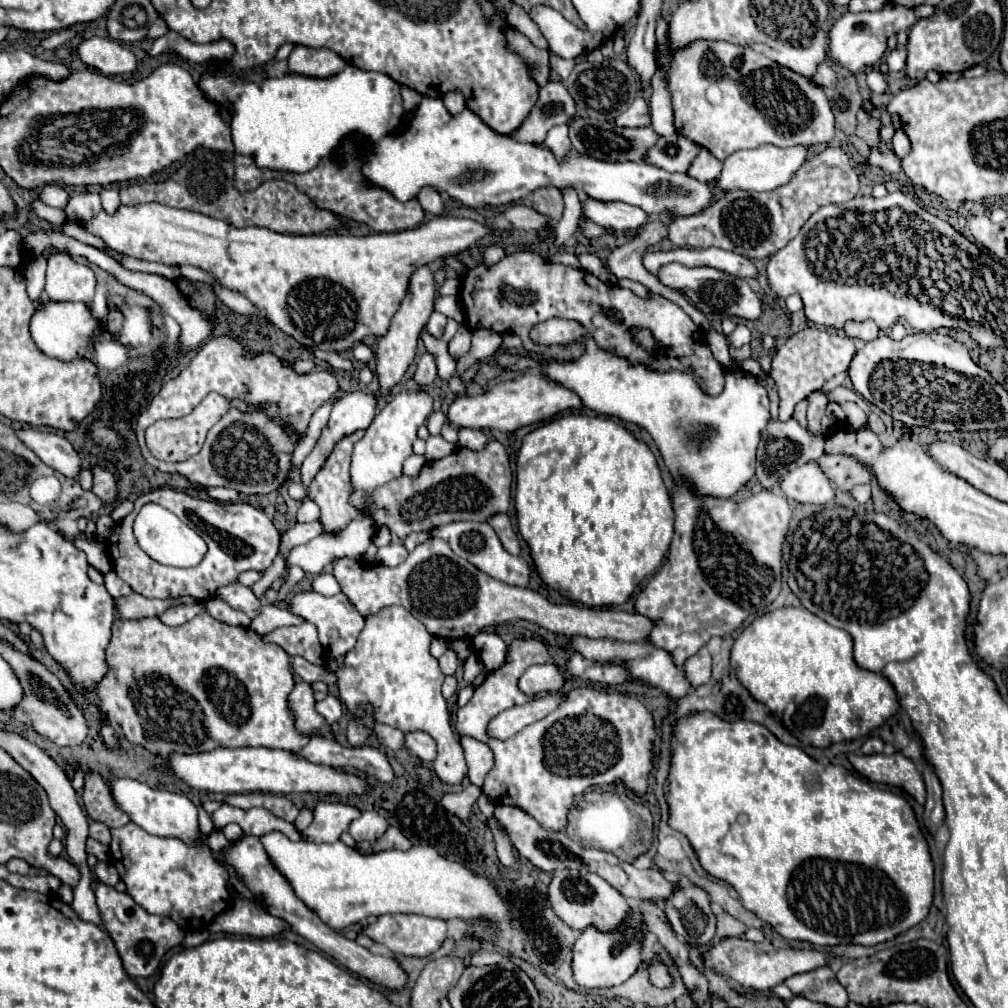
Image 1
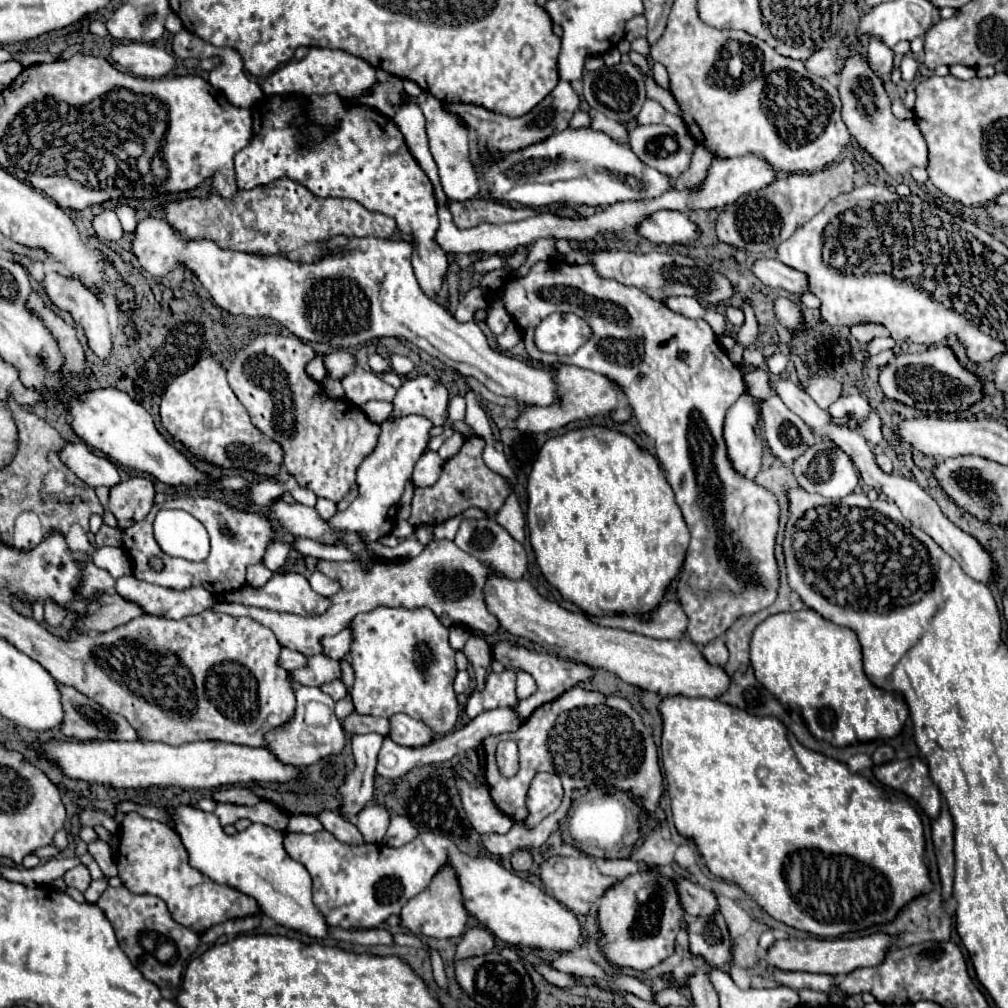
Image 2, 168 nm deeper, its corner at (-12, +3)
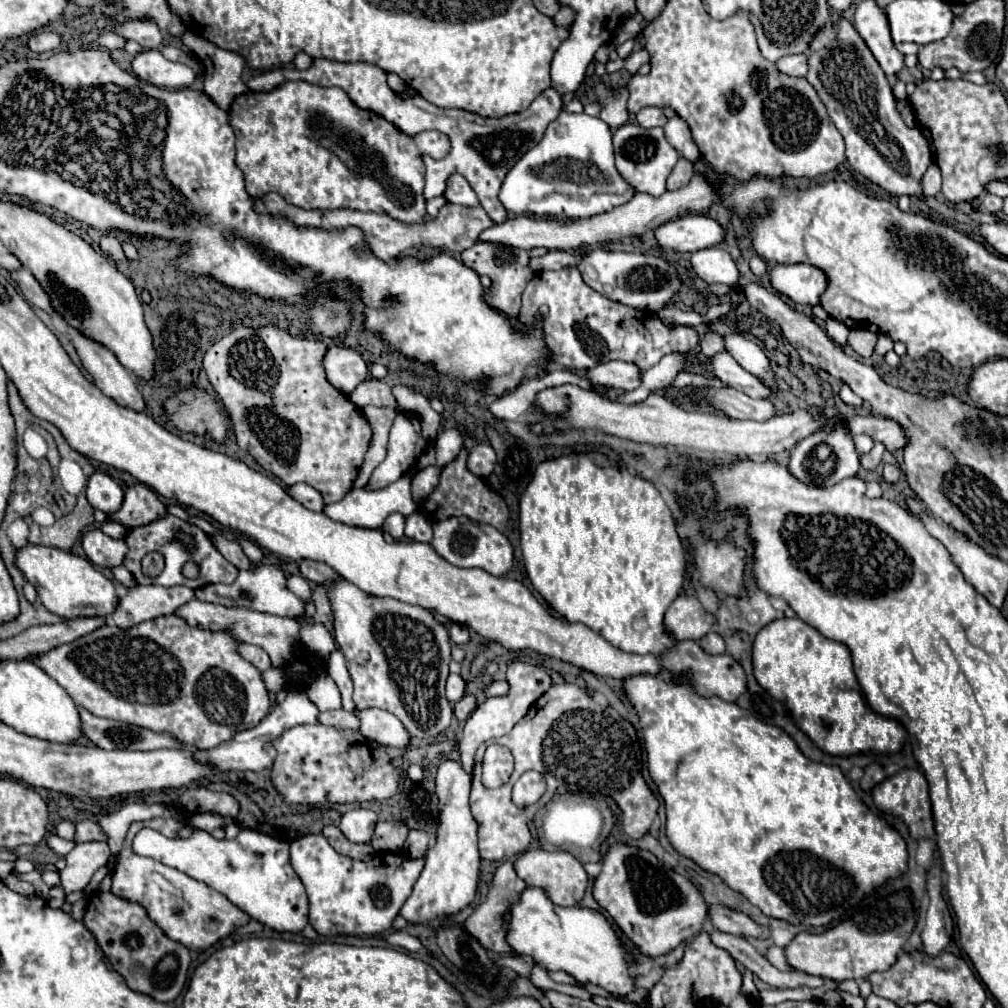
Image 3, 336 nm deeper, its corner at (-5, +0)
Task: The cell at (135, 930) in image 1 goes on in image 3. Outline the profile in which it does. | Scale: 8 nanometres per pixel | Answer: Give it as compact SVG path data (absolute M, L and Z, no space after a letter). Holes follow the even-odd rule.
M95 893L87 901L83 923L93 933L105 959L125 979L129 989L161 1003L171 1003L181 995L191 965L189 949L171 941L153 921L149 921L141 905L119 899L113 893ZM165 955L171 955L171 959L163 959Z

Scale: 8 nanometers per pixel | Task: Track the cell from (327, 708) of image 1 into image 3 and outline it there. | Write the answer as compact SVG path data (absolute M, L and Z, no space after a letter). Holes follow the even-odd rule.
M335 649L335 651L329 655L327 673L329 673L329 677L337 683L338 689L341 691L343 709L355 711L355 703L353 703L353 681L351 681L351 675L349 675L349 671L347 671L345 655L343 655L341 649Z

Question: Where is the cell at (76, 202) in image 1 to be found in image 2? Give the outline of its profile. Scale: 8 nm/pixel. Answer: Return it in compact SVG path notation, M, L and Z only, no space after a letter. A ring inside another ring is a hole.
M102 208L94 220L92 220L92 226L98 234L98 238L104 238L104 240L118 240L122 236L122 226L118 222L118 216L114 214L114 210L110 208Z

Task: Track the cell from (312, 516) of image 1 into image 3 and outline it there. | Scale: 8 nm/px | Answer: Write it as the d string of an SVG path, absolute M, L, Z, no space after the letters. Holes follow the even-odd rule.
M403 475L401 479L397 479L395 483L391 483L385 489L377 489L377 491L367 491L367 489L359 489L355 487L353 491L349 491L349 495L345 495L345 499L331 503L325 507L325 515L329 515L331 519L337 519L341 523L349 523L355 527L365 527L365 529L381 529L383 521L387 519L387 515L391 513L403 513L405 517L411 515L417 509L417 505L411 499L411 477Z

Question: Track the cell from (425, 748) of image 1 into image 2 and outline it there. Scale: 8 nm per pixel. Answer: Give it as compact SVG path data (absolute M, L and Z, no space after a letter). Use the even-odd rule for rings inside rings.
M396 714L390 718L390 724L392 724L390 738L400 746L416 748L416 746L426 746L434 740L434 732L422 720Z

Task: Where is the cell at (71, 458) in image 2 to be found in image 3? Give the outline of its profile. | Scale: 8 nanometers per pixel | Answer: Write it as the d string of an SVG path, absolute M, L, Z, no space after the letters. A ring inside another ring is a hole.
M97 471L89 477L87 483L87 499L91 503L93 509L99 509L107 515L119 511L119 507L123 505L123 487L119 483L115 483L109 475Z

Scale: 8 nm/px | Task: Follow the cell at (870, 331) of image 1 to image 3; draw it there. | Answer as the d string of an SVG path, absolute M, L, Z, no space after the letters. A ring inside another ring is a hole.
M851 329L851 333L849 333L849 345L861 357L871 357L875 343L877 343L877 333L871 333L871 331L865 331L865 329Z

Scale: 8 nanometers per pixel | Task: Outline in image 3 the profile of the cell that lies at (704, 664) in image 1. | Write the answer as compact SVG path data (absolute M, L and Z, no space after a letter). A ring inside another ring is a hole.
M715 631L707 633L705 637L699 639L699 645L709 653L709 655L721 655L725 653L725 643L723 643L723 637Z

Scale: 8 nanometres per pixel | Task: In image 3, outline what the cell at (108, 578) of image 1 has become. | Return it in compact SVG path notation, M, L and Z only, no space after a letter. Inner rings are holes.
M137 585L131 587L125 597L121 597L121 607L117 607L111 619L119 629L131 629L159 615L173 615L177 607L191 599L195 599L195 593L185 585Z

